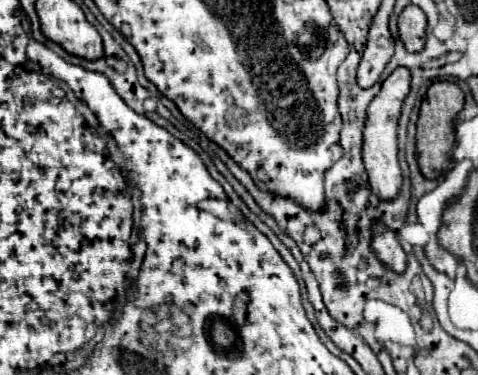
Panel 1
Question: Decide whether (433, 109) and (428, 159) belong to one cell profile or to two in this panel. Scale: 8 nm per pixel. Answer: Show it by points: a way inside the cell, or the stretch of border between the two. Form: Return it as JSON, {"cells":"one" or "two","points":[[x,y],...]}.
{"cells":"one","points":[[440,136]]}

